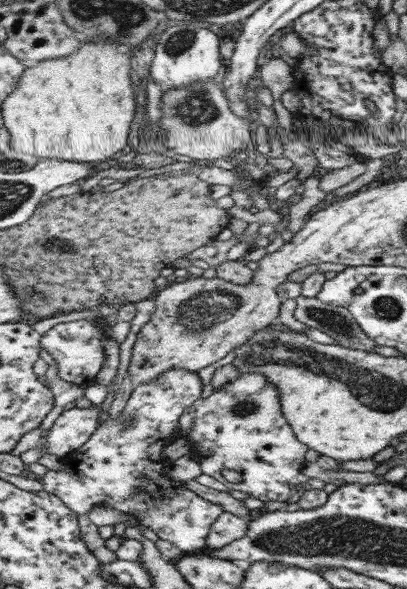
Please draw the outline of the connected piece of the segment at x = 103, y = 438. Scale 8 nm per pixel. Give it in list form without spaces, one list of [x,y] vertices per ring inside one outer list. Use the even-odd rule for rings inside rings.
[[[169,369],[157,382],[138,386],[129,397],[121,411],[120,418],[109,417],[93,433],[90,440],[81,449],[74,450],[62,459],[63,468],[59,474],[48,473],[41,478],[44,489],[71,507],[77,514],[89,514],[96,508],[114,508],[125,514],[136,516],[139,526],[145,526],[156,532],[160,539],[176,544],[185,554],[207,551],[207,537],[216,520],[224,513],[224,508],[201,498],[186,483],[166,477],[169,462],[163,457],[163,448],[176,439],[179,418],[187,411],[192,411],[203,394],[203,378],[197,372],[182,369]]]

